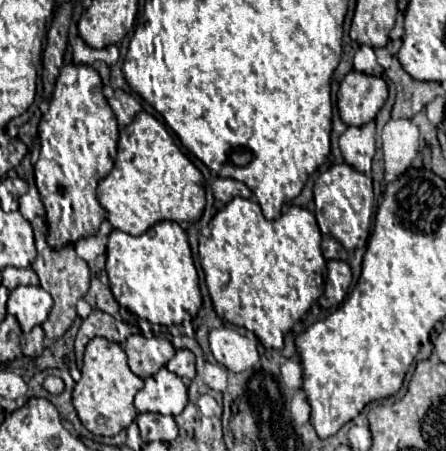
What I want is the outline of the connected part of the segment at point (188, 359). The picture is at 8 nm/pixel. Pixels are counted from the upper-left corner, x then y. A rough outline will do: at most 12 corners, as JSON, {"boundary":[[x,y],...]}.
{"boundary":[[188,349],[176,351],[168,371],[194,379],[194,355]]}

